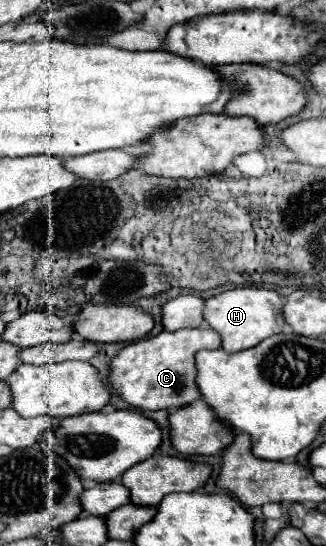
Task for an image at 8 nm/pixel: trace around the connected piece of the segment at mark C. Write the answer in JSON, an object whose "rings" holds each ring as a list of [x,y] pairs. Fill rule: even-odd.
{"rings":[[[180,329],[180,331],[162,331],[156,337],[146,337],[134,343],[128,343],[110,363],[110,381],[120,393],[120,397],[136,409],[168,409],[174,411],[188,403],[194,403],[200,397],[196,387],[196,365],[194,355],[200,349],[220,349],[220,335],[206,329]]]}

